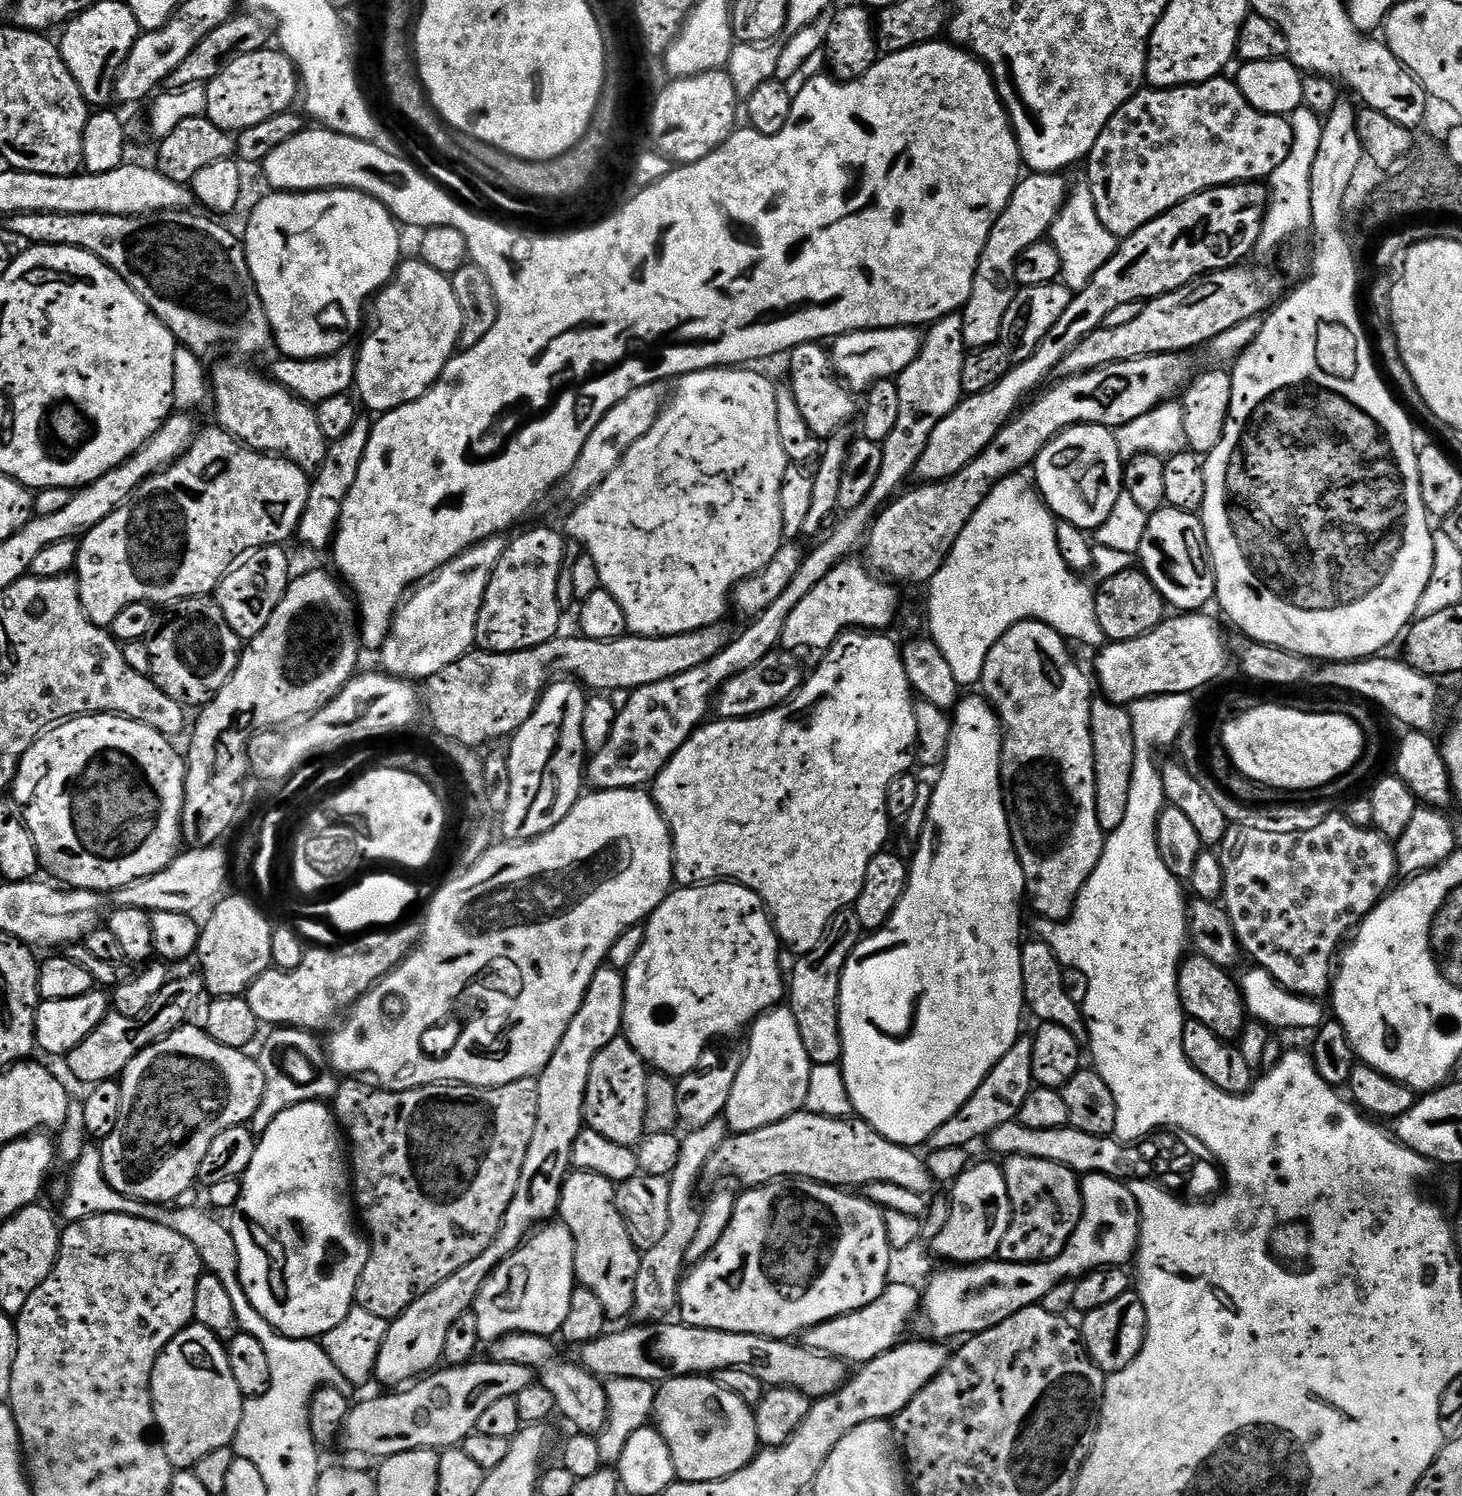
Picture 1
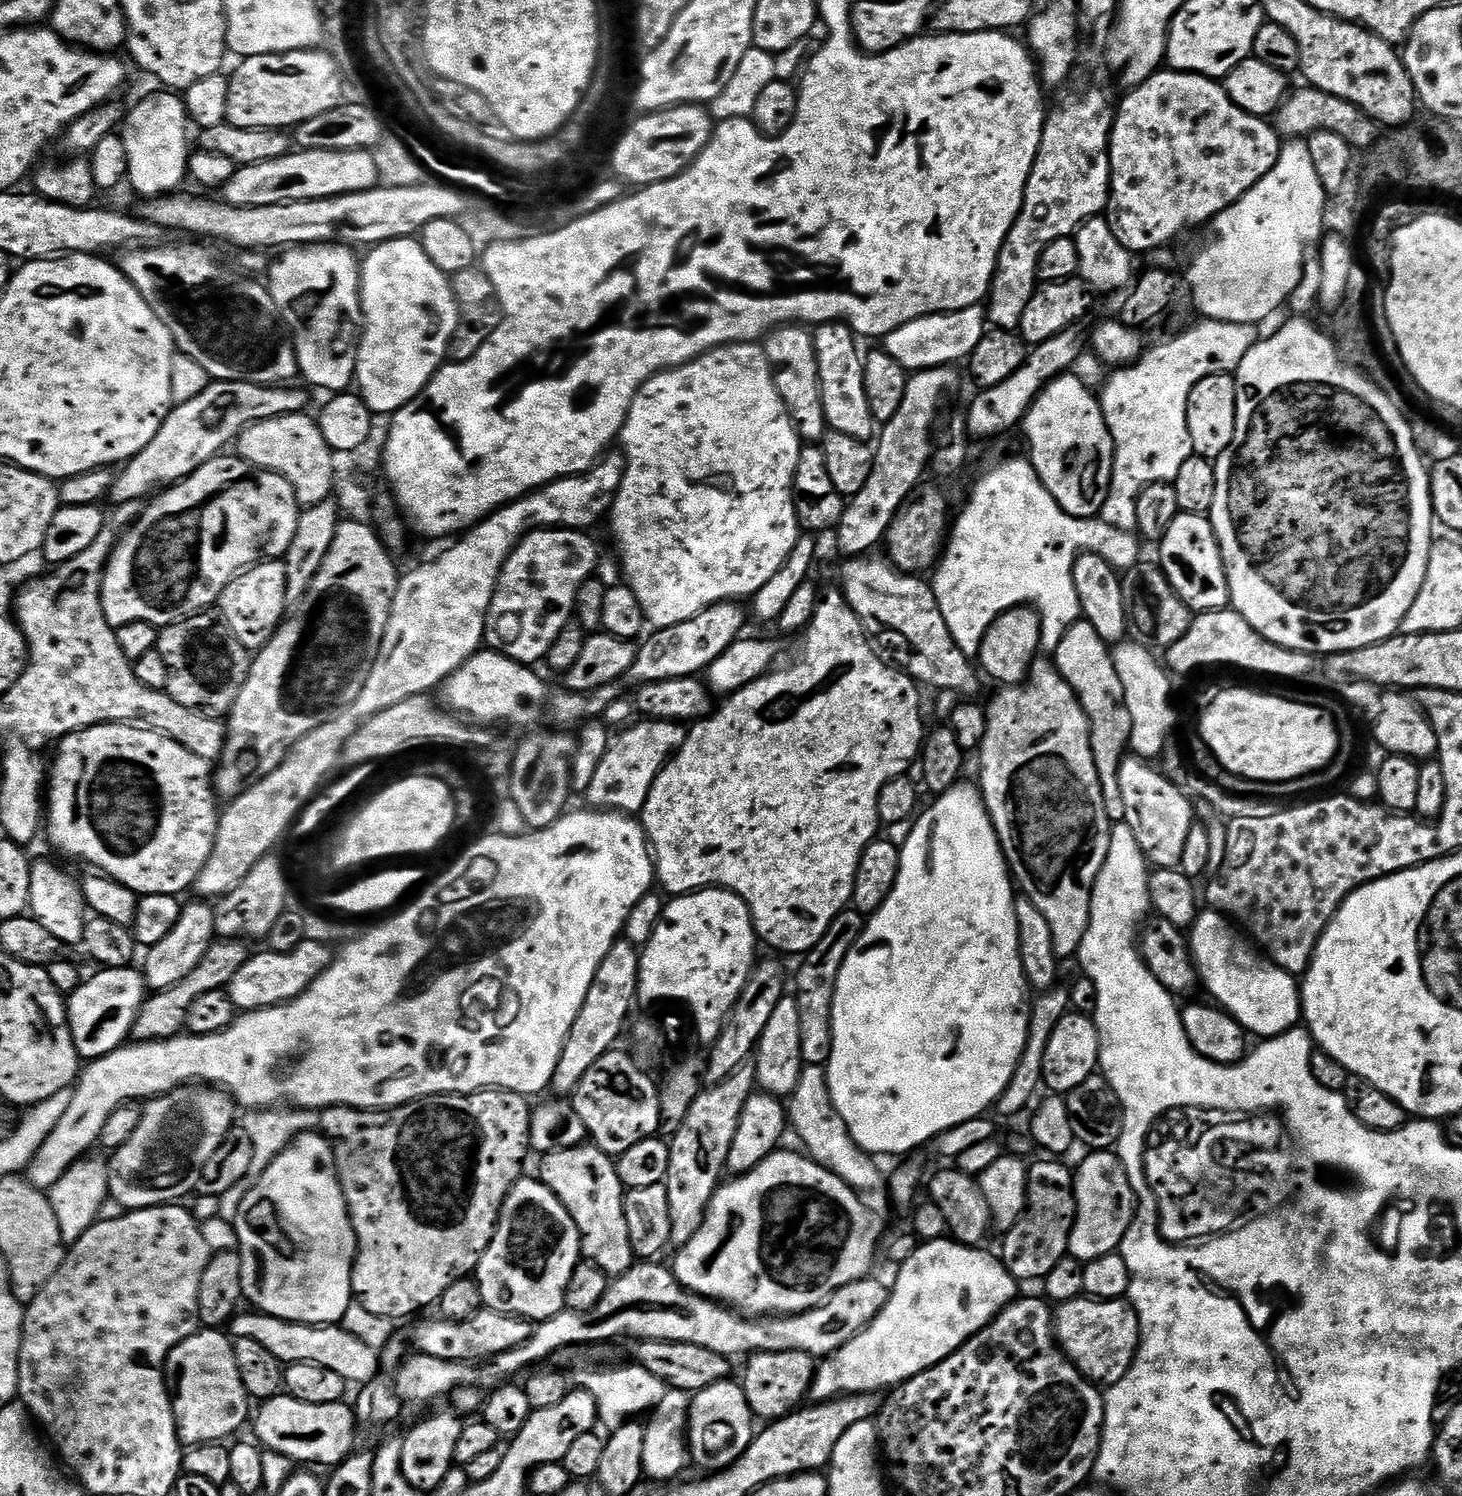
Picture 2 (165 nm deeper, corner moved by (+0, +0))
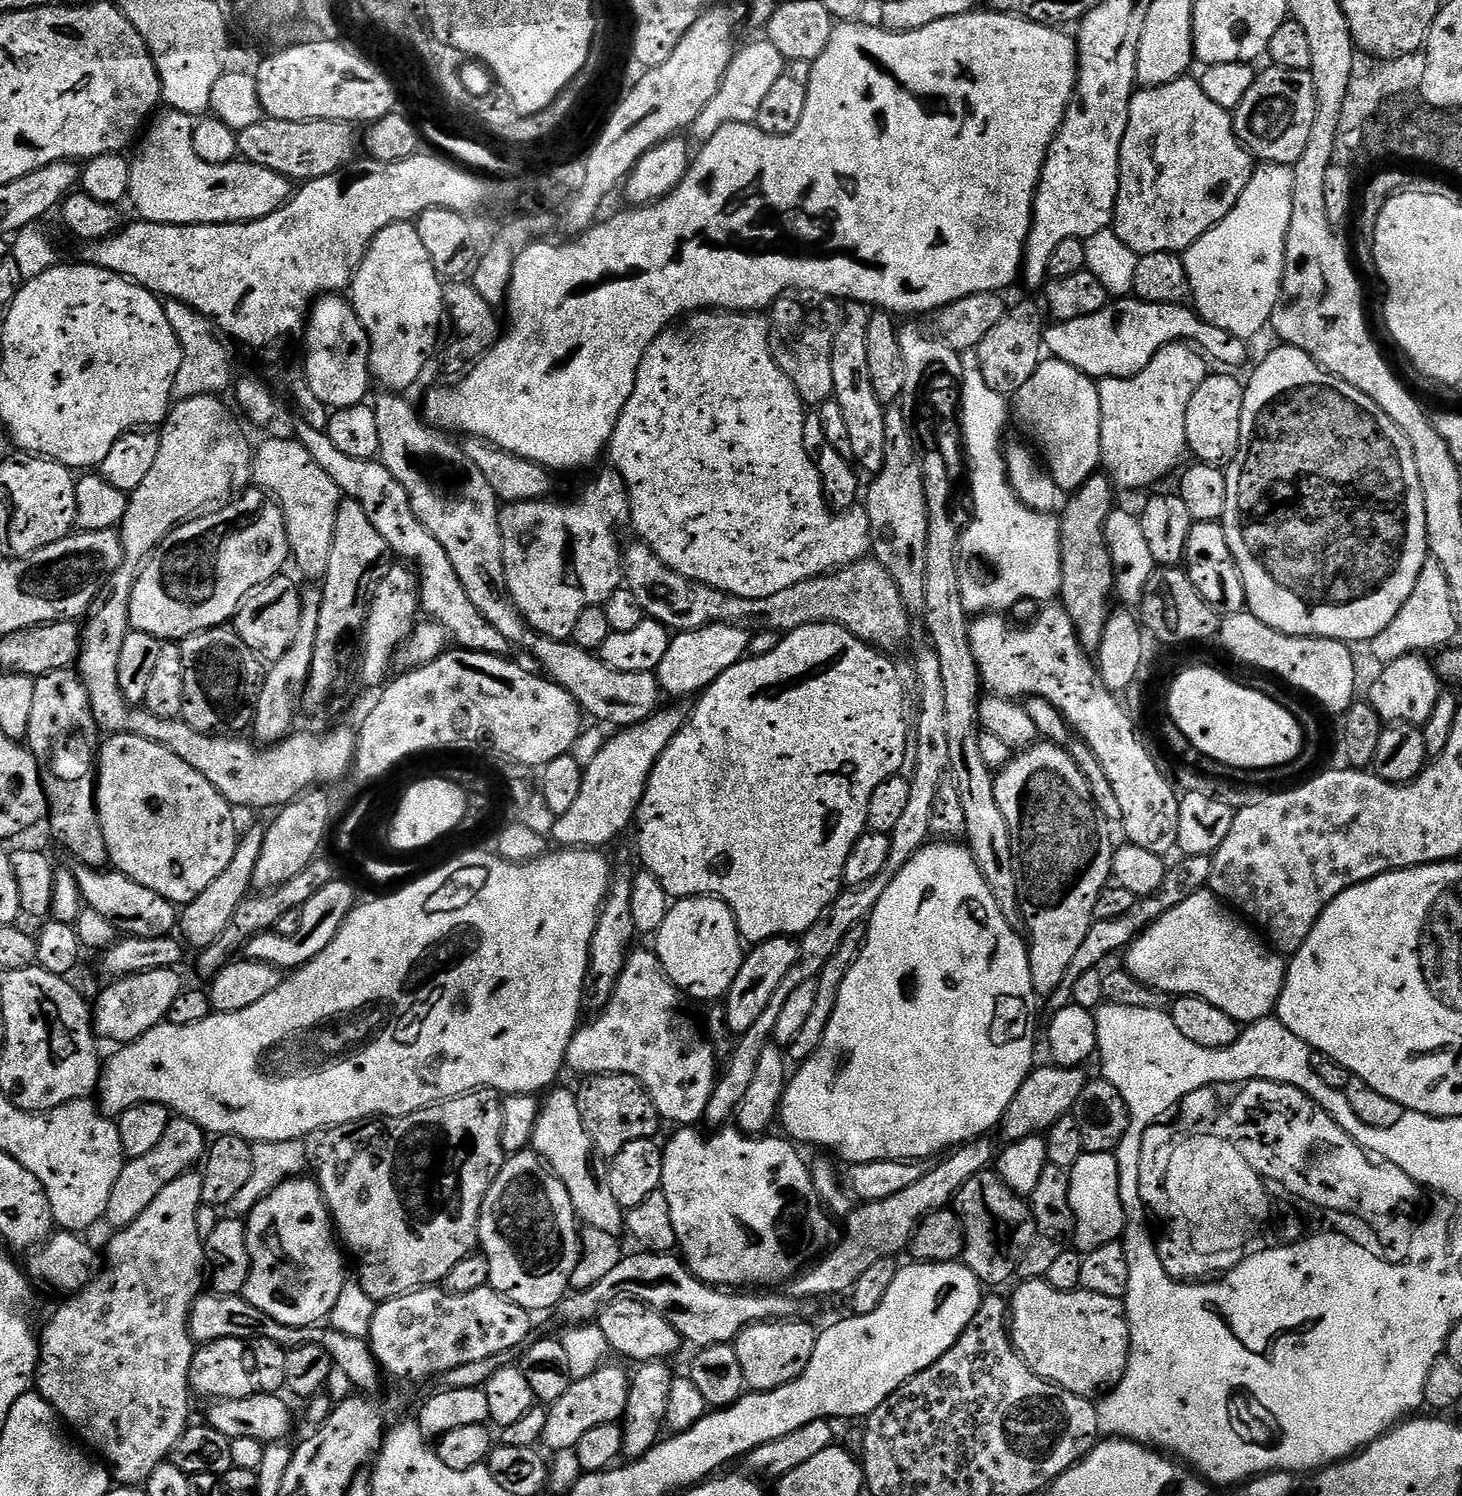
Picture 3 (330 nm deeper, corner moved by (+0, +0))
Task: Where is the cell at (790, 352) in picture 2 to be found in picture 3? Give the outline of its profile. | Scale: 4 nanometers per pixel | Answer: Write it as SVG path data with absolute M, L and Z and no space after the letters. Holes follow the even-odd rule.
M781 298L770 309L770 354L782 374L790 378L794 390L805 405L819 406L833 399L834 373L830 371L830 358L832 334L837 323L838 304L831 298Z

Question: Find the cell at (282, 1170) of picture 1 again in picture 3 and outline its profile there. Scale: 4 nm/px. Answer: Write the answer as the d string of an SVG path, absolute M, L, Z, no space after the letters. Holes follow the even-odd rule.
M304 1179L280 1184L246 1217L252 1265L242 1295L270 1318L295 1328L327 1321L346 1279L338 1233L324 1195L315 1179Z

